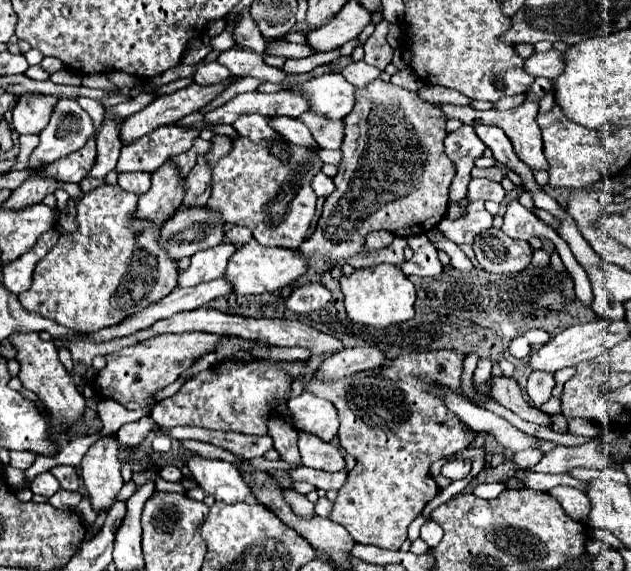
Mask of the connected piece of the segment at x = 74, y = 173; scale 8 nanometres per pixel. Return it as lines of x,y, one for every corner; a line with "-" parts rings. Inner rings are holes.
94,137
86,143
86,147
82,147
82,151
74,151
72,155
66,155
50,165
46,165
42,169
44,177
62,181
62,183
80,183
82,175
86,175
86,171
90,171
90,163
94,163

